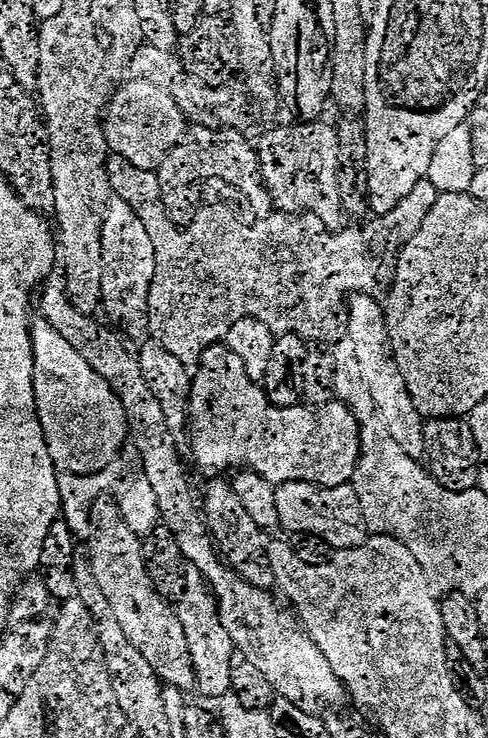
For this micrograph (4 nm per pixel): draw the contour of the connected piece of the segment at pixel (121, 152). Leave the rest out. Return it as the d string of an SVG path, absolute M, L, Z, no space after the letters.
M146 82L125 84L116 92L103 115L103 126L108 150L112 156L126 158L126 162L134 162L134 166L151 172L157 171L168 153L178 147L186 136L186 121L172 94L159 89L158 86L148 85Z

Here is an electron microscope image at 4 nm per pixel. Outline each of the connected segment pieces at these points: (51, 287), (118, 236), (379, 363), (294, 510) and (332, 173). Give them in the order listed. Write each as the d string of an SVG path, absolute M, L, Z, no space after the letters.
M49 278L44 281L38 292L38 312L39 308L45 322L48 323L45 325L51 331L62 334L62 338L70 342L70 346L74 346L74 350L78 350L78 354L82 354L86 362L90 362L91 368L98 374L102 374L106 382L110 382L110 390L118 394L118 402L122 402L122 410L126 410L131 447L140 455L140 461L144 463L146 470L146 478L150 478L150 487L154 489L154 495L158 497L158 510L163 527L168 528L170 534L174 534L174 538L178 538L178 550L182 550L185 561L204 575L204 581L211 588L212 595L216 597L216 609L220 612L222 626L226 626L226 634L230 634L233 649L246 654L246 658L250 658L250 663L265 676L266 682L270 682L273 693L280 700L288 700L294 706L298 706L298 710L322 714L333 706L339 705L336 703L342 698L345 699L346 696L344 683L337 678L334 670L330 670L330 662L326 662L326 654L318 650L318 646L308 637L299 619L287 607L279 608L276 605L275 595L250 586L250 582L246 582L224 563L216 547L216 541L212 539L212 533L208 531L208 524L204 521L198 492L192 489L192 484L188 481L188 472L180 461L182 449L174 442L174 434L166 422L166 413L163 412L158 398L154 398L154 390L150 390L150 382L146 382L142 374L142 366L137 353L131 352L124 345L125 339L119 331L113 330L107 323L99 324L95 315L75 308L70 302L67 290L64 289L63 279Z
M114 194L102 226L102 312L125 337L148 332L148 299L155 260L154 242L150 242L142 218L138 218L128 203Z
M358 293L349 295L348 298L348 335L350 342L354 342L354 350L358 353L358 362L362 362L362 375L366 382L366 387L370 389L370 395L374 397L374 406L378 406L378 414L382 422L386 422L386 430L390 430L390 438L410 454L410 458L424 460L424 425L425 417L418 414L414 406L414 398L410 398L410 390L406 390L406 382L398 370L398 362L394 358L394 346L390 342L390 330L388 329L388 314L385 305L381 301Z
M290 482L276 489L279 527L288 532L305 532L325 540L332 550L357 548L368 541L370 535L358 494L352 484L319 488L317 484Z
M292 122L289 128L276 128L260 140L258 146L259 179L281 212L309 212L318 218L329 230L345 227L346 213L338 190L338 134L335 127L325 122Z

